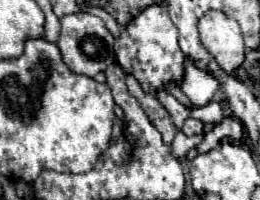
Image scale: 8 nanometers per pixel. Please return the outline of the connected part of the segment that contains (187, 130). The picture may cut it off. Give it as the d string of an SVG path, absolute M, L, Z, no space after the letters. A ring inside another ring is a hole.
M186 118L184 126L180 128L186 136L194 136L194 134L202 134L204 132L204 124L200 120L194 120L194 118Z

